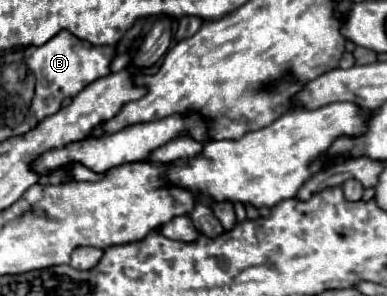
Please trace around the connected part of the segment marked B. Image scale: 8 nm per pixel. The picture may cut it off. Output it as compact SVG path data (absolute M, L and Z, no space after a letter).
M59 31L53 39L49 39L41 47L25 49L25 63L35 75L35 97L31 103L31 111L35 121L43 121L45 117L57 113L67 97L75 97L89 83L109 75L109 63L115 57L115 51L109 47L93 47L83 39L77 39L69 31Z

